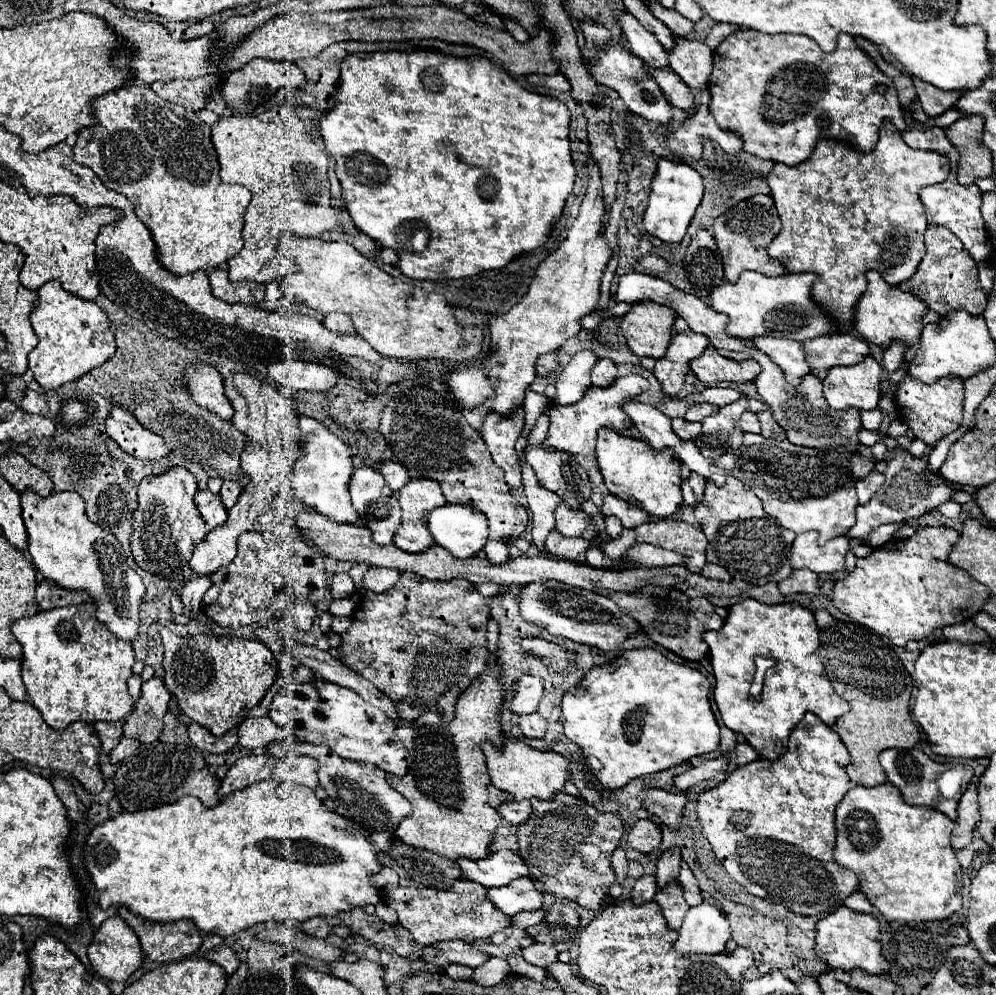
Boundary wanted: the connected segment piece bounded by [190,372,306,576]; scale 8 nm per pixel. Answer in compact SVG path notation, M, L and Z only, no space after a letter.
M234 372L224 380L224 388L236 410L232 424L246 436L246 448L240 458L240 468L250 478L250 482L242 488L238 502L228 510L226 524L210 530L206 538L196 544L190 566L192 572L198 576L214 574L218 568L230 564L236 556L240 534L274 530L292 512L306 510L306 506L302 506L300 502L290 500L292 484L288 484L288 476L292 476L292 464L296 462L298 416L294 400L284 396L296 396L298 390L282 386L278 388L274 384L262 382L252 372Z

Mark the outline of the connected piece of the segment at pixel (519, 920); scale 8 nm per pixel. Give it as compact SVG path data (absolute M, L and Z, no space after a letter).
M532 910L532 912L520 912L516 916L512 916L512 924L518 928L528 928L528 926L536 926L544 920L544 910Z

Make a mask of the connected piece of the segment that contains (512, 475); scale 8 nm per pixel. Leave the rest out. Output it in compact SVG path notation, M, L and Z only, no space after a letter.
M518 408L512 418L502 418L490 412L484 418L482 426L482 440L486 442L492 460L504 470L504 480L510 488L522 488L520 478L520 460L516 456L516 440L520 438L524 426L524 410Z

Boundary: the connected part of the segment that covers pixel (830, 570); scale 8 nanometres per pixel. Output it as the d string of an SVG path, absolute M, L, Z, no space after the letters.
M806 532L798 534L792 550L790 550L790 562L794 568L808 568L816 574L834 574L844 570L844 556L850 548L848 536L840 536L836 540L826 542L824 546L816 544L818 534Z

